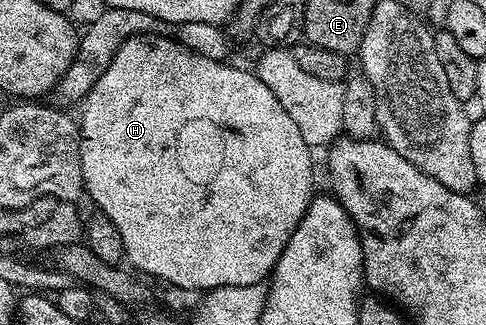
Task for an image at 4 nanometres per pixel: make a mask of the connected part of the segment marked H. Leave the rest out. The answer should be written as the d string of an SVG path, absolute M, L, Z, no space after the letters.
M148 34L129 38L117 50L117 54L113 54L113 58L106 68L96 75L93 83L86 89L86 92L87 101L83 104L83 113L78 113L77 116L77 123L79 125L79 153L81 154L81 170L83 171L85 192L88 197L91 195L92 202L99 207L96 209L102 215L108 216L113 222L113 226L117 226L117 234L121 234L121 246L123 247L126 263L136 273L144 272L147 276L156 276L157 279L164 280L165 283L172 284L175 288L203 288L202 290L210 290L212 288L220 288L221 286L249 286L250 284L264 283L275 268L275 263L281 258L281 254L285 250L285 246L289 242L293 230L297 230L297 222L301 222L305 210L310 206L313 199L313 191L311 192L312 149L307 147L305 138L301 138L301 133L298 132L293 118L289 118L289 114L285 114L285 106L281 106L281 102L277 102L277 94L273 94L273 90L269 90L269 86L265 86L265 82L261 82L261 78L256 76L254 71L247 69L246 72L243 68L234 68L231 62L205 58L201 54L189 51L187 47L179 43L178 39L171 37L170 40L167 34Z

